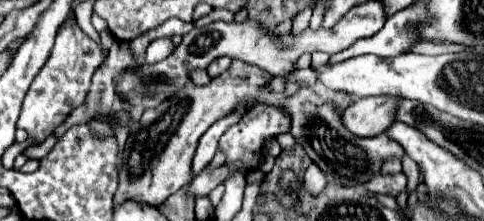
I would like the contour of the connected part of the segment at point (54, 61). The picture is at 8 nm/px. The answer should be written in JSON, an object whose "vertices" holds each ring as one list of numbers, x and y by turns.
{"vertices":[[66,21,62,29,56,35,54,49,44,63,44,69,34,77,24,103,20,111,20,119,16,127,26,129,30,135,36,137,36,141,44,141,54,127,58,127,72,109,78,109,86,103,86,95,90,91,90,79,98,65,104,61,104,51,98,47,96,41,92,41,74,21]]}

